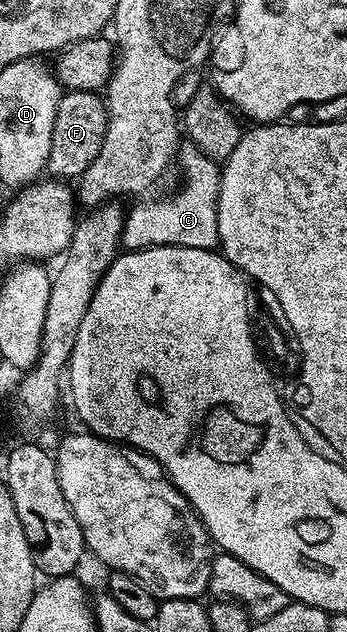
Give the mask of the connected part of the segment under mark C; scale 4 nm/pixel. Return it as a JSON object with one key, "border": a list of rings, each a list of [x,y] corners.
{"border":[[[185,147],[185,148],[182,148],[180,150],[179,165],[180,165],[180,161],[181,161],[181,190],[179,190],[178,193],[174,195],[174,197],[169,197],[166,199],[166,201],[145,201],[145,200],[142,200],[140,203],[137,203],[137,204],[142,203],[142,205],[135,206],[133,210],[130,208],[128,210],[128,212],[126,212],[125,226],[123,227],[123,231],[121,232],[121,244],[122,244],[122,246],[124,246],[124,248],[126,250],[132,251],[135,249],[150,249],[152,245],[174,245],[175,247],[199,247],[200,249],[212,249],[212,250],[216,250],[218,248],[218,245],[219,245],[219,223],[217,222],[217,200],[219,199],[219,187],[221,186],[221,169],[218,167],[218,164],[216,162],[213,162],[213,161],[207,159],[207,157],[205,155],[203,155],[199,150],[194,149],[192,147]]]}

